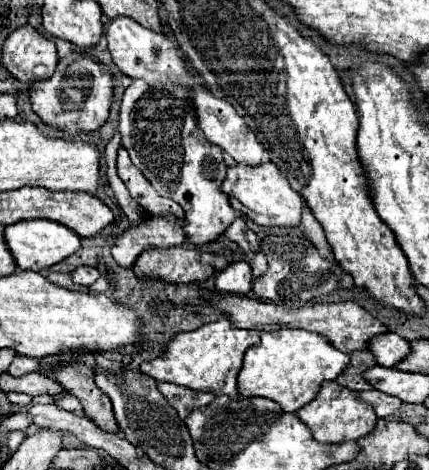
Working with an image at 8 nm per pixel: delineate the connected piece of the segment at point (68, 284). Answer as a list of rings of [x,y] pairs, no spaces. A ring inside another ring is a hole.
[[[48,273],[48,281],[58,287],[66,287],[68,291],[84,291],[84,287],[72,283],[72,277],[68,273]]]

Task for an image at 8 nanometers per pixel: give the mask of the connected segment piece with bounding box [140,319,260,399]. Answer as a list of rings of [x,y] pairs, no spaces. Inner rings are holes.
[[[220,319],[208,325],[202,325],[198,331],[178,333],[174,335],[164,351],[140,365],[140,371],[150,375],[156,381],[166,381],[174,385],[182,385],[194,391],[210,391],[214,395],[230,395],[230,399],[240,397],[236,387],[236,377],[242,369],[242,359],[248,347],[258,343],[260,335],[248,329],[236,329],[228,319]]]

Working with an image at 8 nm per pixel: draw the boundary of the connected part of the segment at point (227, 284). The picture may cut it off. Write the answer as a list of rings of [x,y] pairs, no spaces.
[[[246,261],[230,263],[224,271],[216,275],[216,291],[246,295],[252,287],[252,271]]]

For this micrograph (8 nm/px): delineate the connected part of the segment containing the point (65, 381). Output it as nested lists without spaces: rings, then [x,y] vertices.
[[[74,363],[68,367],[58,367],[58,371],[54,371],[54,379],[74,397],[78,397],[78,401],[84,407],[86,417],[96,423],[102,431],[108,433],[120,433],[120,427],[116,423],[114,411],[110,407],[110,399],[108,395],[104,395],[96,383],[94,383],[94,371],[90,367],[86,367],[84,363]]]

